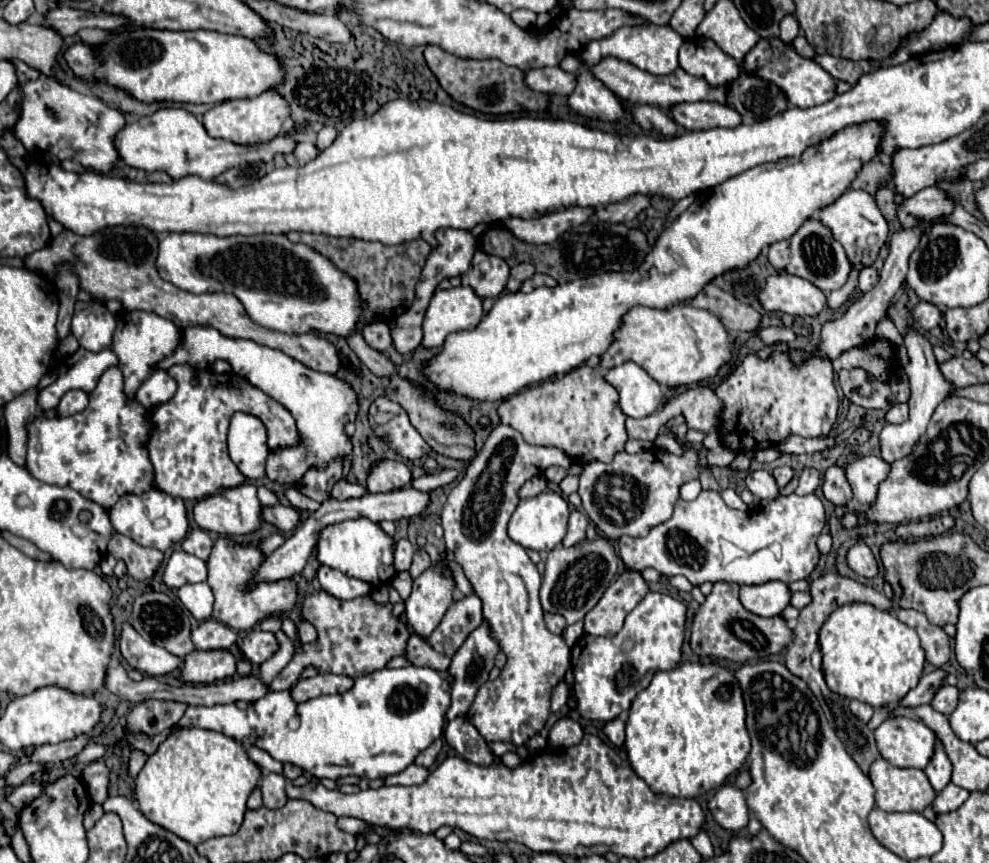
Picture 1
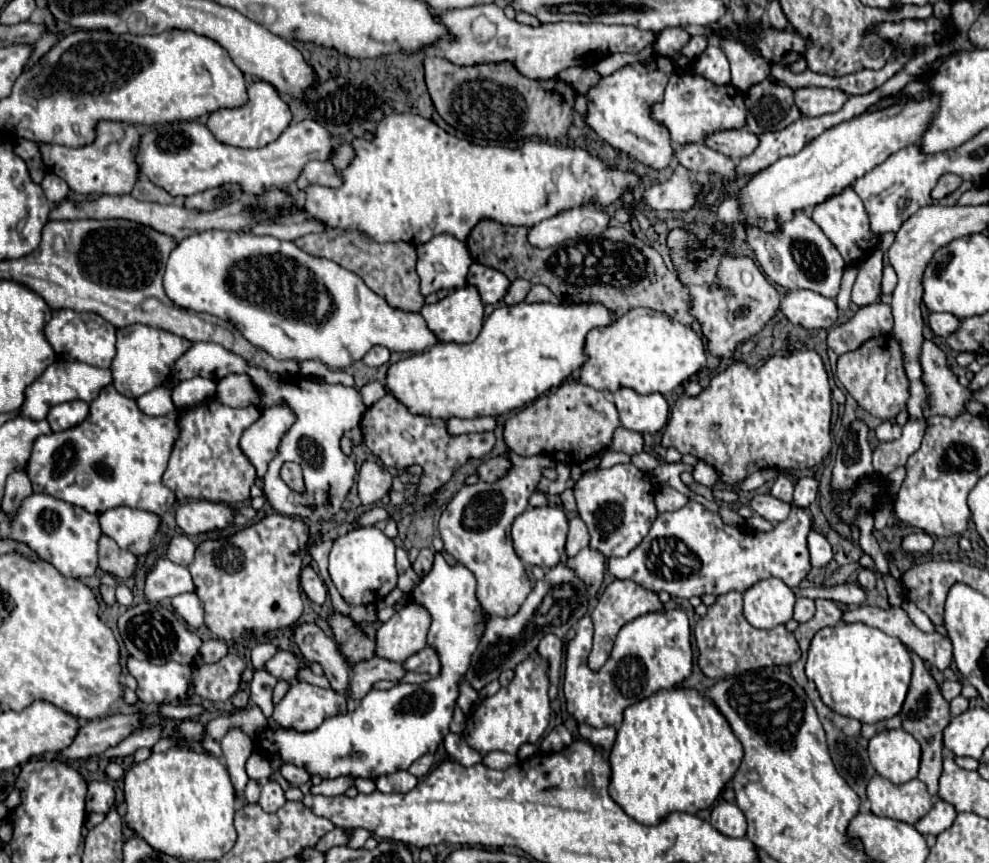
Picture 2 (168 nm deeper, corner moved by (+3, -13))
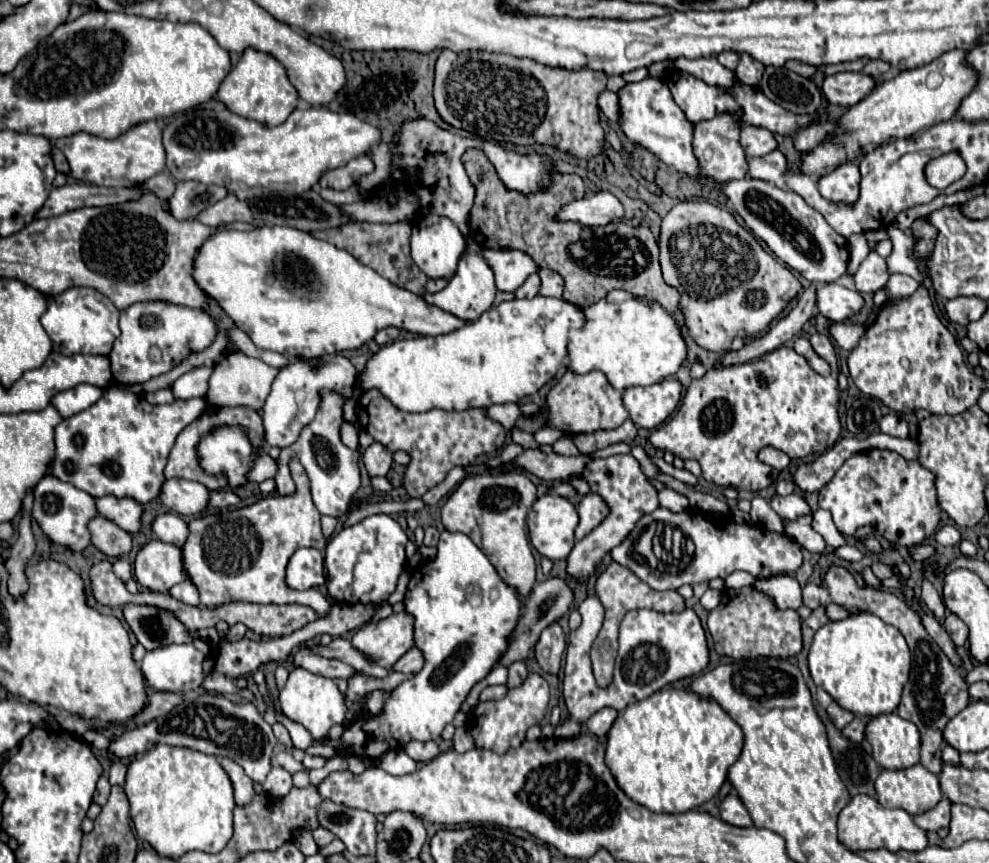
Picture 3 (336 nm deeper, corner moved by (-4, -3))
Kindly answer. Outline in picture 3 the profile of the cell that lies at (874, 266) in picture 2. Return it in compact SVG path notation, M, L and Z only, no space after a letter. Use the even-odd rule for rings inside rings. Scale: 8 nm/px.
M870 253L854 273L854 287L860 293L874 293L880 287L886 285L888 281L888 271L886 271L886 261L878 253Z

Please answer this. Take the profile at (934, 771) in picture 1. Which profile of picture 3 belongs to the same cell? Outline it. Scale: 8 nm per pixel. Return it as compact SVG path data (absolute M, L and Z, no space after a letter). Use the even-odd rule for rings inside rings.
M838 565L828 567L828 571L824 573L824 579L822 579L822 585L808 583L802 589L802 597L804 597L804 605L810 609L816 609L816 607L822 607L828 603L836 603L836 605L848 609L850 613L868 611L868 613L880 617L884 623L890 623L896 629L900 629L900 633L904 635L904 639L910 647L912 671L910 671L910 681L902 693L902 701L898 705L898 715L906 721L912 721L918 727L920 741L922 741L920 763L924 767L928 767L928 771L938 773L942 769L942 759L940 759L940 753L944 747L942 731L944 731L946 723L970 703L970 695L968 695L968 683L964 681L964 675L960 675L960 671L956 671L956 667L952 667L952 663L948 661L944 651L940 651L936 641L926 633L920 615L894 593L878 591L872 587L858 587L854 575L846 567L838 567Z

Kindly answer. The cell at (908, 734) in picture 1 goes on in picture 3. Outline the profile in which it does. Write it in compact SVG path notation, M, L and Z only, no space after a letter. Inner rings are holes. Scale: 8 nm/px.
M886 713L872 717L864 729L866 741L872 745L872 757L874 761L884 769L906 769L918 763L920 759L920 733L918 727L906 719L902 719L898 713Z

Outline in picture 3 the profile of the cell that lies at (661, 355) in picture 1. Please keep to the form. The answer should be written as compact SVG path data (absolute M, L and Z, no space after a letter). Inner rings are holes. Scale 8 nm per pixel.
M610 291L604 299L584 309L586 323L570 331L568 359L574 373L602 371L614 389L624 391L634 385L654 385L674 375L686 359L686 343L676 321L658 305L636 299L628 291Z

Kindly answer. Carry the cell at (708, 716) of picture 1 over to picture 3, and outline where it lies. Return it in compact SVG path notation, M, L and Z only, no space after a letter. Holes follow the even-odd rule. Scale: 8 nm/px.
M660 689L650 697L632 703L616 717L608 731L606 765L618 787L638 805L654 813L684 813L712 799L726 781L728 767L740 757L744 743L742 729L714 701L686 689Z

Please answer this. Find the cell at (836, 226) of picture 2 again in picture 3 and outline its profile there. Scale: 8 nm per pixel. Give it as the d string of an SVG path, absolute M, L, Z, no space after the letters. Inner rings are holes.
M846 161L836 169L832 169L828 175L818 179L818 191L820 195L832 201L854 203L858 193L858 183L860 183L858 165L852 161Z

